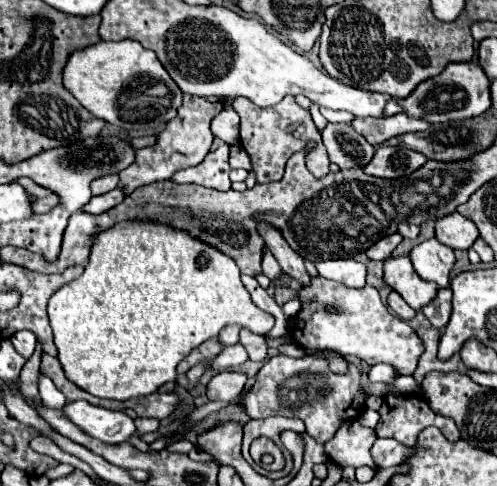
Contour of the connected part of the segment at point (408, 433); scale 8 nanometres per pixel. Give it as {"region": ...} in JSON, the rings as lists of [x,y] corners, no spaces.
{"region":[[[388,393],[380,407],[380,421],[376,425],[378,437],[392,437],[408,447],[416,443],[416,435],[420,429],[434,425],[438,427],[448,441],[458,441],[460,431],[456,423],[448,417],[432,413],[424,397],[418,395],[394,395]]]}

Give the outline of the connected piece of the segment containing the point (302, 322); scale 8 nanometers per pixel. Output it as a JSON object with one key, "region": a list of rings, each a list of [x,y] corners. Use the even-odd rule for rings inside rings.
{"region":[[[316,275],[312,277],[310,285],[300,287],[296,293],[302,309],[288,321],[288,333],[298,347],[336,351],[346,357],[358,357],[368,365],[388,363],[398,369],[400,375],[414,373],[424,351],[422,341],[406,321],[392,315],[384,307],[378,289],[370,285],[362,289],[350,289]]]}

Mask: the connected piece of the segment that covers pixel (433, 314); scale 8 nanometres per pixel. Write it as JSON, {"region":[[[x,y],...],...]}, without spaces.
{"region":[[[438,289],[436,297],[428,305],[422,307],[422,313],[428,317],[428,321],[436,329],[442,329],[448,323],[450,311],[452,311],[452,291],[450,289]]]}

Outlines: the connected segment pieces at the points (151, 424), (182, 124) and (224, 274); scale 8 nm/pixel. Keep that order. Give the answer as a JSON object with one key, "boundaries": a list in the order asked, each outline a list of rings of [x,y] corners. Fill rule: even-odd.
{"boundaries":[[[[134,419],[134,425],[136,425],[136,433],[142,437],[142,435],[146,435],[146,433],[154,433],[156,429],[158,429],[158,425],[160,425],[160,421],[158,419]]],[[[184,95],[184,103],[178,109],[178,115],[166,123],[166,129],[158,135],[158,141],[152,147],[144,147],[136,151],[134,163],[120,171],[120,185],[126,189],[126,195],[132,193],[134,189],[154,183],[154,181],[164,181],[170,179],[176,171],[196,167],[196,163],[202,163],[204,157],[210,153],[214,135],[210,131],[210,121],[214,115],[218,115],[224,107],[226,99],[204,99],[204,97],[194,97],[194,95]]],[[[128,219],[122,223],[116,223],[114,227],[96,233],[92,239],[92,247],[90,247],[90,261],[84,269],[84,273],[74,279],[72,283],[64,285],[62,289],[58,289],[50,303],[48,303],[48,315],[50,315],[50,325],[54,331],[54,343],[58,347],[58,361],[64,367],[66,377],[76,383],[80,389],[96,395],[96,397],[106,397],[106,399],[130,399],[130,397],[140,397],[140,395],[150,395],[154,393],[160,385],[168,383],[168,381],[176,381],[176,365],[192,351],[196,349],[200,343],[214,339],[220,335],[220,331],[226,325],[238,325],[238,327],[248,327],[252,333],[256,335],[266,335],[272,327],[274,327],[274,317],[266,311],[262,311],[260,307],[254,305],[254,301],[250,299],[250,295],[246,293],[246,287],[242,285],[241,273],[234,259],[228,257],[226,253],[222,253],[220,249],[212,247],[210,243],[204,243],[198,237],[188,235],[188,231],[180,231],[170,227],[168,223],[152,223],[146,219]]]]}

